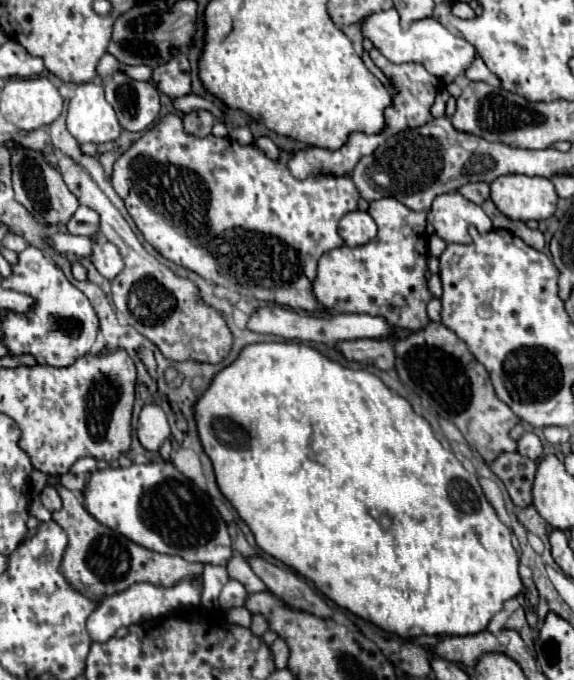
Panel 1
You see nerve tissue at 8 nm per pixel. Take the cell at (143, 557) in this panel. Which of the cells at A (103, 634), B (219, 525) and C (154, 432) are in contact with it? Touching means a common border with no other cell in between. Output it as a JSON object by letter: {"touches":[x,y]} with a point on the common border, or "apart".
{"A":{"touches":[152,584]},"B":{"touches":[134,541]},"C":"apart"}

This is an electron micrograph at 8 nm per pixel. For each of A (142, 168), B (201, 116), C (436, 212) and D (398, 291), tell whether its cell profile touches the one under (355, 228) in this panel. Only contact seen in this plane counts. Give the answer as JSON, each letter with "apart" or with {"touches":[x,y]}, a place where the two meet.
{"A":{"touches":[338,226]},"B":"apart","C":"apart","D":{"touches":[370,239]}}

